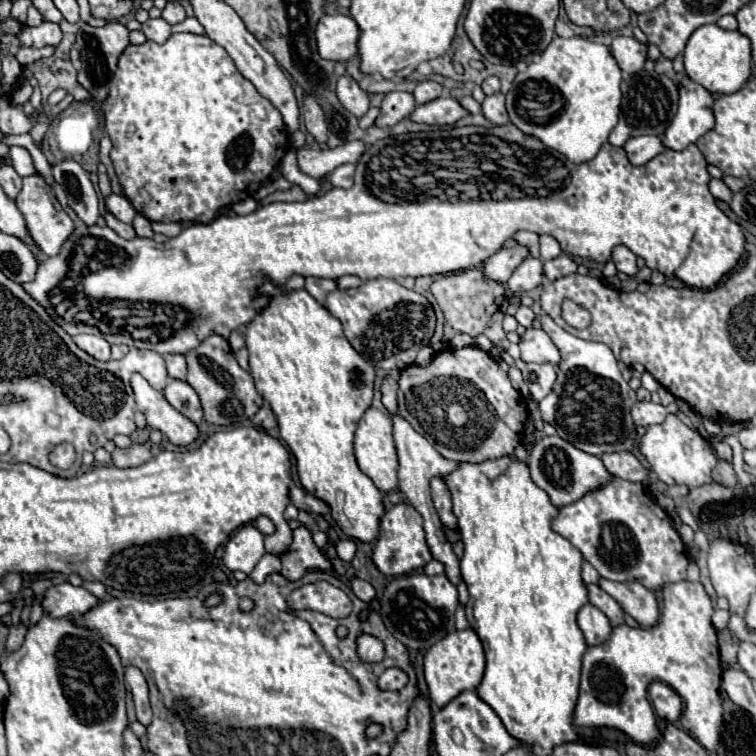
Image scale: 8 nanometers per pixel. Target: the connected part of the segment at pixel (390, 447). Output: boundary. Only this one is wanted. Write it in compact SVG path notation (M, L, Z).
M367 408L363 418L359 420L357 432L355 432L355 458L359 468L375 482L375 486L381 492L389 492L397 488L397 452L393 442L393 422L387 414L383 414L377 408Z

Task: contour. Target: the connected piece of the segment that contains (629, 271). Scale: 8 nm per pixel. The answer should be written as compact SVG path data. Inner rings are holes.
M617 246L613 250L613 262L615 262L617 270L627 274L627 276L637 274L637 270L639 270L637 268L637 256L629 248L625 248L625 246Z

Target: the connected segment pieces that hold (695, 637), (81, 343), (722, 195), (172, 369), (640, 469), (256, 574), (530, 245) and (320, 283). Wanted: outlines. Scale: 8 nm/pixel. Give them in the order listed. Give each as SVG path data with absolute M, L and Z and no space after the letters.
M677 582L677 584L665 584L663 588L663 614L659 622L651 628L629 628L627 624L621 624L613 628L611 638L605 644L589 646L583 656L583 670L581 670L581 694L573 712L573 724L575 726L609 726L617 728L631 736L631 740L639 744L653 744L659 738L657 724L655 724L655 712L649 704L647 688L651 682L661 680L669 684L677 694L683 698L683 714L681 724L683 728L699 740L707 750L715 752L719 746L719 730L723 724L723 710L721 710L721 696L719 696L719 684L721 684L721 660L719 660L719 648L717 648L717 632L711 624L713 604L701 586L701 582Z
M79 334L73 338L75 344L85 350L87 354L91 354L97 360L109 360L111 350L109 350L109 342L99 338L99 336L91 336L91 334Z
M711 180L711 184L709 184L709 190L711 190L711 194L717 198L717 200L723 200L723 202L731 202L731 198L733 198L733 192L721 182L721 180Z
M165 354L165 364L167 364L167 372L169 372L171 378L185 380L185 376L187 376L185 356L169 356L169 354Z
M631 452L605 454L601 456L601 460L615 478L623 478L629 482L641 482L641 484L649 480L649 470Z
M265 554L249 576L251 576L257 584L263 584L263 582L265 582L265 576L267 576L269 572L279 572L279 570L281 570L281 560L279 560L279 556L275 556L275 554Z
M517 232L513 238L521 246L525 246L533 258L539 258L539 236L537 234L533 234L533 232Z
M305 278L305 290L319 302L325 304L325 298L329 292L337 290L337 282L335 280L327 280L327 278Z

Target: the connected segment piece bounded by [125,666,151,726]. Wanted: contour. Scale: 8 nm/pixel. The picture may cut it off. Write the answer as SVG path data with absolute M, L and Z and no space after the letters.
M127 666L125 670L125 680L131 688L133 694L133 702L135 702L135 712L137 712L137 720L143 726L151 724L151 706L149 706L149 690L147 690L147 682L141 674L139 668L135 666Z

